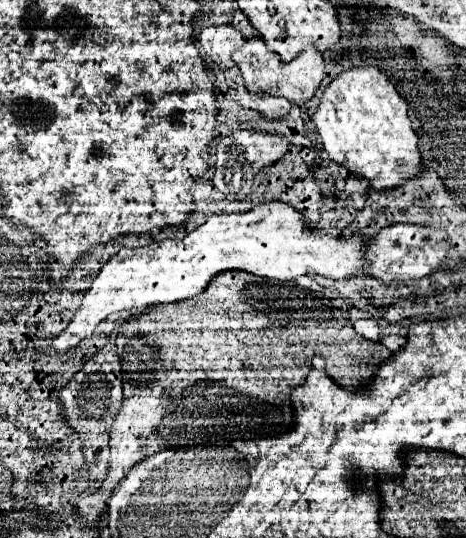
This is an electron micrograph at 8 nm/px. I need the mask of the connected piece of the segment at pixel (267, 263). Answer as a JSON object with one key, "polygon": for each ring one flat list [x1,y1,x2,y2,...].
{"polygon":[[261,203,249,213,231,213,231,215,213,215,205,225,189,233,185,239,165,239,159,243,151,243,147,247,139,249,127,249,121,247,121,251,111,257,97,279,93,281,93,287,85,293,81,309,77,309,75,317,67,325,67,329,51,339,51,345,55,351,65,353,71,347,75,347,79,341,91,337,93,329,105,321,111,313,117,311,129,311,139,305,163,305,163,303,177,303,183,299,191,299,197,293,207,289,207,283,223,271,247,271,253,275,269,277,269,279,281,279,281,281,291,281,299,275,307,273,317,273,329,279,347,279,353,273,367,273,383,283,391,281,411,281,411,279,423,279,425,275,431,275,447,255,445,249,445,231,435,229,435,227,421,227,421,225,391,225,379,231,379,235,371,241,365,243,359,235,351,235,347,239,343,237,333,237,323,231,313,231,307,229,303,215,295,209,291,209,287,203]]}

